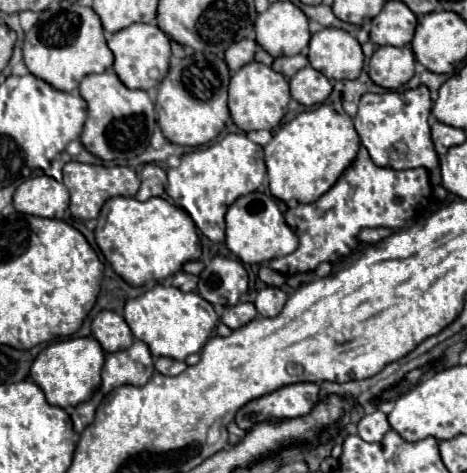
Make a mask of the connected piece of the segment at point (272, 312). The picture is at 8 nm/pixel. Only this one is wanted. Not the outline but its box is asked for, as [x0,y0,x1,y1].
[254,286,286,316]

